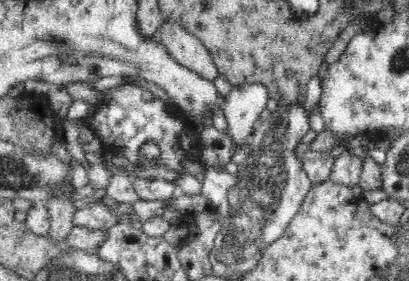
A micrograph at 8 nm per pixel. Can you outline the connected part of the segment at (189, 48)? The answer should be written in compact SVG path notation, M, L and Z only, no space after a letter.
M163 19L157 35L163 46L171 53L171 57L206 80L213 81L219 72L207 47L195 35L188 33L171 20Z

